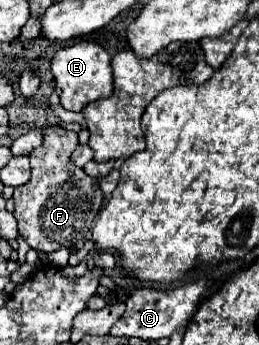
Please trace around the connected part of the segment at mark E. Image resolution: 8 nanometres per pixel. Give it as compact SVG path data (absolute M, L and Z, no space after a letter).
M77 41L75 45L57 51L51 61L51 71L55 77L55 91L63 109L67 111L83 111L87 103L109 97L113 93L111 57L101 45L93 41Z

